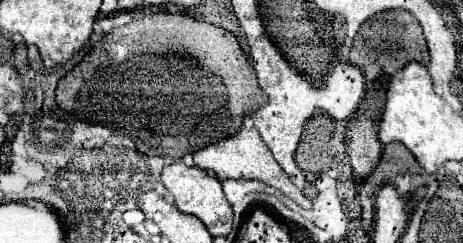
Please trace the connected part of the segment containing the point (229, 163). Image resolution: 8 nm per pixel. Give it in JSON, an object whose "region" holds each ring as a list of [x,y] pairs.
{"region":[[[242,126],[234,136],[224,138],[216,144],[210,144],[198,152],[194,152],[194,162],[198,168],[212,172],[214,176],[218,176],[220,180],[226,178],[252,178],[252,180],[260,180],[266,182],[268,186],[278,188],[280,192],[284,192],[286,196],[290,196],[294,202],[298,202],[304,208],[310,208],[310,200],[290,182],[290,178],[282,172],[282,168],[278,166],[278,162],[274,160],[272,152],[266,148],[266,144],[262,142],[262,138],[258,136],[256,128],[246,128]]]}

